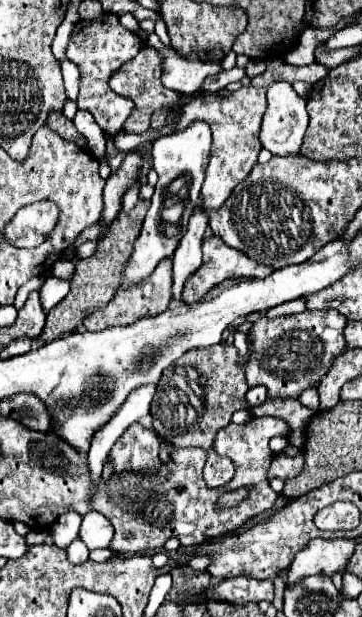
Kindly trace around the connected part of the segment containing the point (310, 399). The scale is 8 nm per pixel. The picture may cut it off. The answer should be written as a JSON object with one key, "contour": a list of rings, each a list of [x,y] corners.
{"contour":[[[306,388],[302,394],[300,394],[300,398],[298,398],[306,408],[310,408],[310,410],[314,410],[314,412],[318,412],[318,408],[320,408],[320,400],[318,400],[318,390],[316,388]]]}

